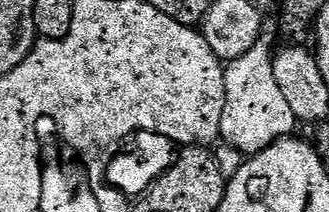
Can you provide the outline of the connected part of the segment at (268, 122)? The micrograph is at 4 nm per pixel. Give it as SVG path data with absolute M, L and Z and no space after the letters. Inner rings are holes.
M263 30L258 41L242 56L229 60L224 70L226 104L222 111L221 140L246 157L265 151L280 139L289 138L298 127L296 114L274 78L272 39L275 37L273 30Z

